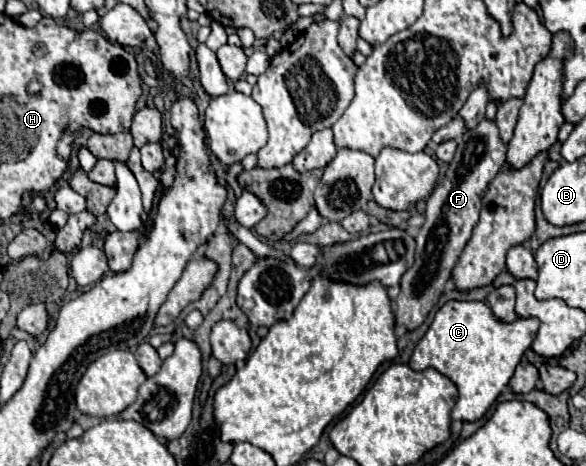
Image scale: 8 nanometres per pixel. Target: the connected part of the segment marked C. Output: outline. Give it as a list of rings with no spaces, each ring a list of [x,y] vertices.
[[[448,301],[436,311],[432,325],[416,345],[410,367],[416,371],[434,367],[450,377],[460,391],[452,419],[476,421],[508,385],[524,351],[532,345],[538,325],[536,317],[518,317],[512,323],[504,323],[484,301]]]

